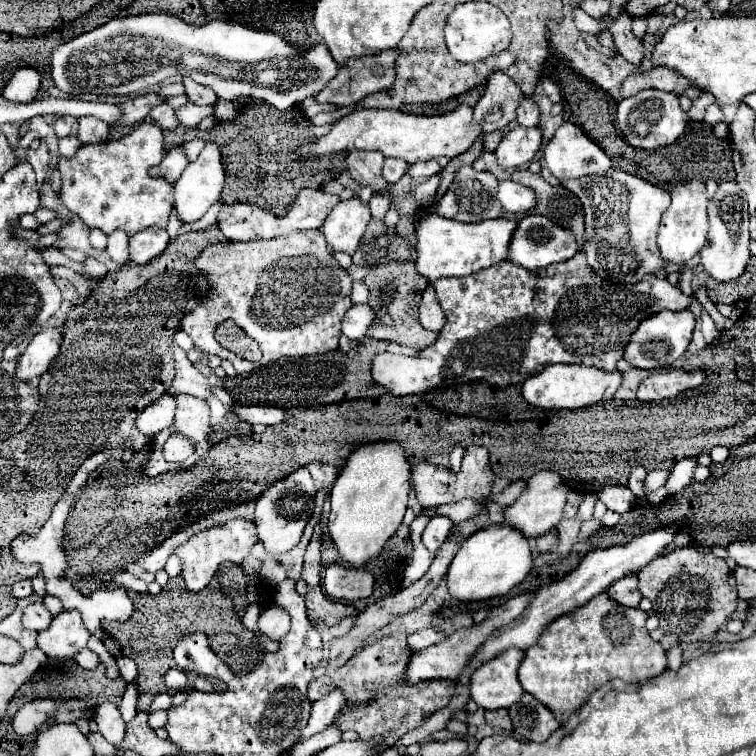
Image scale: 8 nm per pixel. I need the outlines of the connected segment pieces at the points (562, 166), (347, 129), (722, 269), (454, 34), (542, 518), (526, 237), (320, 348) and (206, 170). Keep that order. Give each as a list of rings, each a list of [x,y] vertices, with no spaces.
[[[562,123],[544,147],[546,167],[556,179],[578,179],[612,167],[610,157],[574,123]]]
[[[460,105],[452,113],[446,115],[412,115],[412,113],[402,113],[398,109],[356,109],[350,115],[342,117],[328,135],[320,137],[316,143],[304,145],[298,149],[298,157],[320,157],[320,155],[330,155],[330,153],[340,153],[340,151],[354,151],[354,149],[370,149],[370,151],[380,151],[384,157],[400,157],[406,163],[416,163],[416,161],[428,161],[428,159],[438,159],[438,157],[456,157],[464,153],[480,135],[482,129],[474,125],[472,119],[474,109],[470,105]]]
[[[722,181],[718,185],[716,195],[710,199],[708,205],[708,237],[706,245],[700,251],[700,261],[704,271],[718,279],[718,281],[732,281],[740,277],[746,269],[746,263],[750,259],[748,249],[748,201],[744,197],[744,191],[734,181]]]
[[[476,3],[458,5],[448,17],[444,33],[446,33],[446,45],[452,57],[462,63],[476,63],[484,57],[496,55],[504,51],[512,39],[510,21],[506,19],[506,15],[496,5],[476,5]]]
[[[554,471],[534,473],[528,479],[528,489],[524,489],[522,495],[510,507],[506,507],[506,515],[504,515],[506,519],[504,521],[508,521],[508,525],[520,529],[526,539],[540,537],[540,535],[548,533],[550,529],[554,529],[562,521],[568,491],[570,491],[570,483],[560,473],[554,473]]]
[[[528,215],[526,219],[518,221],[516,233],[512,237],[512,243],[510,243],[510,263],[522,265],[528,271],[538,271],[538,269],[542,269],[546,265],[568,261],[578,251],[580,251],[580,245],[576,241],[576,235],[570,229],[564,229],[564,227],[556,225],[554,221],[550,221],[544,215]]]
[[[300,231],[268,241],[216,243],[196,257],[196,269],[206,277],[208,293],[200,305],[182,317],[182,329],[192,337],[194,349],[204,355],[228,359],[214,339],[216,327],[228,319],[262,349],[262,359],[256,363],[228,359],[238,373],[258,369],[280,357],[320,355],[338,347],[340,321],[352,305],[352,279],[332,257],[320,231]]]
[[[206,143],[202,153],[194,163],[190,163],[184,173],[178,177],[174,183],[174,207],[178,211],[178,219],[182,225],[198,221],[210,205],[218,203],[220,193],[224,187],[224,167],[222,167],[222,157],[220,157],[220,147],[216,143]]]

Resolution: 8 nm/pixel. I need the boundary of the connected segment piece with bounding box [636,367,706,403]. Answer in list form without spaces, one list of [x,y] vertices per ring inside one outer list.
[[[674,367],[666,375],[646,377],[638,387],[636,399],[644,401],[644,403],[670,399],[670,397],[676,397],[684,389],[694,389],[694,387],[702,385],[704,377],[706,375],[694,375],[694,373],[686,373],[686,371]]]

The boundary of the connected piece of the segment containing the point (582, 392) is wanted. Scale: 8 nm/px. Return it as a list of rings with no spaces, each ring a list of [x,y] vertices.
[[[550,365],[542,373],[530,377],[522,385],[524,399],[540,409],[580,409],[614,397],[622,383],[622,373],[616,369],[608,373],[604,369],[592,369],[586,365]]]

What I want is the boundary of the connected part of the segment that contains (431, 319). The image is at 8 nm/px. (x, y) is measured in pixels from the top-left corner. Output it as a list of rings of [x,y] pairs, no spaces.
[[[432,285],[426,287],[426,291],[422,293],[422,301],[420,301],[420,323],[424,329],[428,331],[440,331],[446,323],[446,315],[436,299],[436,291]]]

